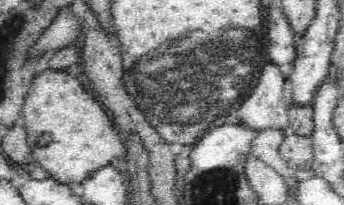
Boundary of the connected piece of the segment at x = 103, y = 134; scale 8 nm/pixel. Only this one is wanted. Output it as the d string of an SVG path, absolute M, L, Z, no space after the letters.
M74 43L48 55L48 68L34 77L21 111L34 161L49 172L52 180L67 185L81 183L92 171L124 155L122 135L108 119L108 113L102 109L104 105L94 101L82 83L64 69L80 63L81 50Z

